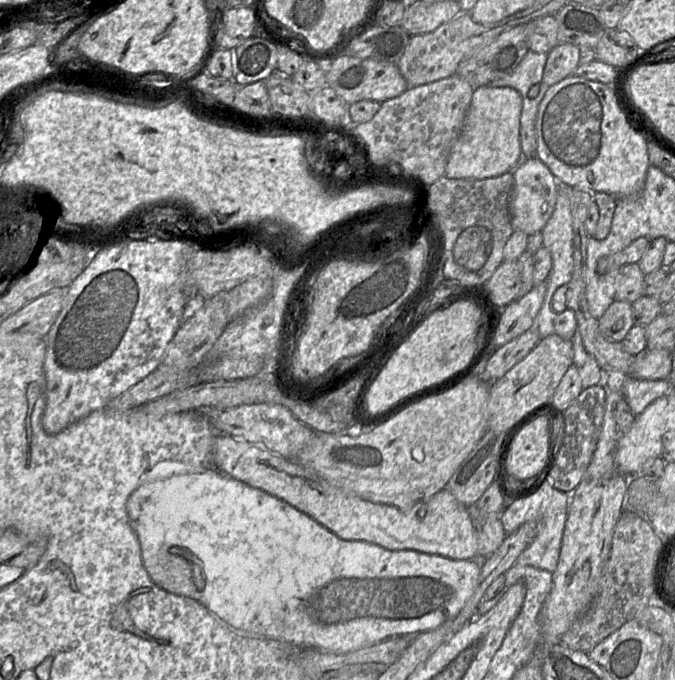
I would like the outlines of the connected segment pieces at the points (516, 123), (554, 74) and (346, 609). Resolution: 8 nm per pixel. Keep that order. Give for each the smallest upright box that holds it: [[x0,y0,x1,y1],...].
[[445,86,522,179],[543,44,579,87],[126,468,481,653]]

